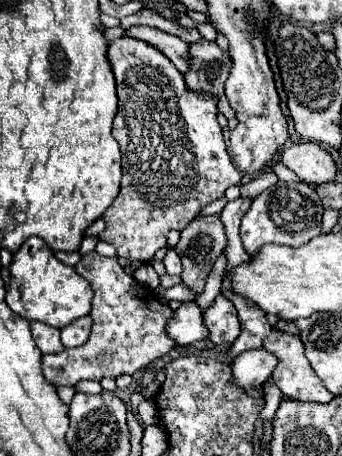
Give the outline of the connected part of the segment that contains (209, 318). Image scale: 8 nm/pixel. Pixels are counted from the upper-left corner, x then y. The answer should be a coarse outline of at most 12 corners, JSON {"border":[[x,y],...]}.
{"border":[[223,294],[203,314],[213,344],[233,344],[241,322]]}

